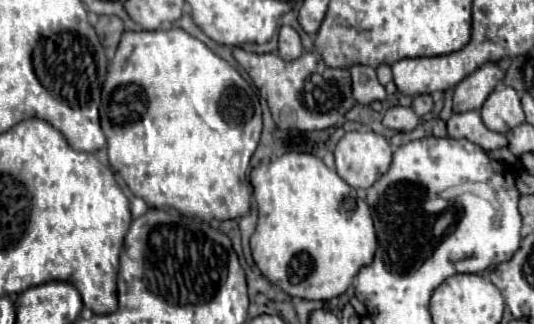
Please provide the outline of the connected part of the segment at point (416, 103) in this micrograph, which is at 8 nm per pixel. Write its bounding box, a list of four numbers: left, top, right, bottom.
[412,94,432,116]

